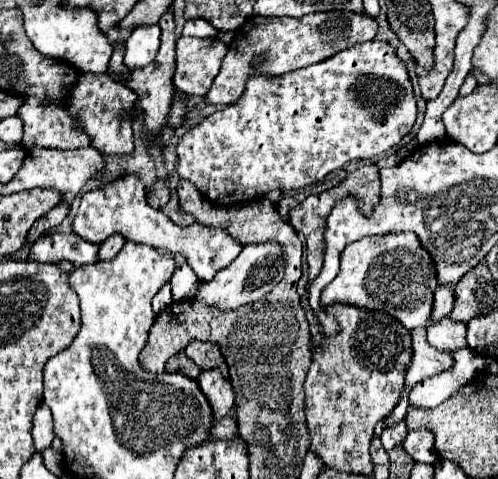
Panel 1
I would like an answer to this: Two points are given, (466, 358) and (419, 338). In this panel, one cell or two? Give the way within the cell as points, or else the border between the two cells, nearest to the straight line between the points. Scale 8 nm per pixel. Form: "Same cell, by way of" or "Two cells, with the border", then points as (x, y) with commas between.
Two cells, with the border (410, 406), (409, 397), (411, 389), (414, 389), (414, 386), (419, 381), (450, 369), (450, 366), (453, 364), (452, 353)

